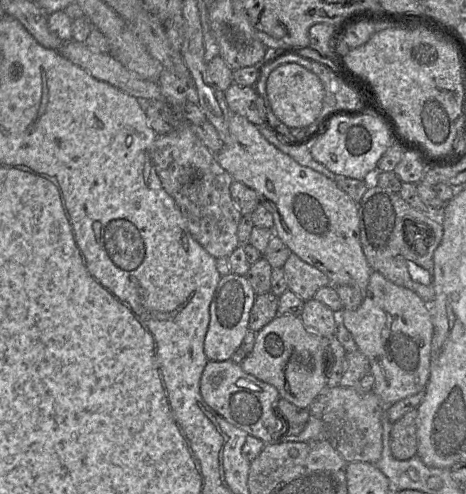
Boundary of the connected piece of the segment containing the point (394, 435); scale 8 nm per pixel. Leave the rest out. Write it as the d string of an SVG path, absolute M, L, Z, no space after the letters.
M417 409L397 420L390 431L390 450L397 460L408 460L417 455Z

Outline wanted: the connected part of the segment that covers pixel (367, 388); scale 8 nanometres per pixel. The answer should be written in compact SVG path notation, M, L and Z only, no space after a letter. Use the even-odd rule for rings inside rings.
M359 350L346 352L346 370L339 385L359 392L371 392L374 376L367 357Z

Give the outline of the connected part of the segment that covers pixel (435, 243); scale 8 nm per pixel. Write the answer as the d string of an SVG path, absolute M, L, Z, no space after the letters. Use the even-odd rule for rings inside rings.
M370 184L361 200L358 202L358 216L360 228L360 242L367 262L373 271L381 273L392 283L405 287L415 292L425 303L432 304L434 300L434 252L440 245L443 237L443 227L439 214L434 212L422 212L411 207L398 192L382 188L376 184ZM411 220L416 227L431 230L433 236L430 242L430 234L427 231L418 231L412 241L408 239L408 231L405 229L405 221ZM429 239L428 251L425 255L416 253L412 247L422 248L421 243Z

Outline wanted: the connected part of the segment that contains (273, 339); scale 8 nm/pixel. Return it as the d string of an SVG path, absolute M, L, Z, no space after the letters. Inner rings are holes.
M277 315L256 333L254 348L240 366L247 374L274 386L280 398L308 409L314 398L327 389L327 340L308 330L300 317Z

